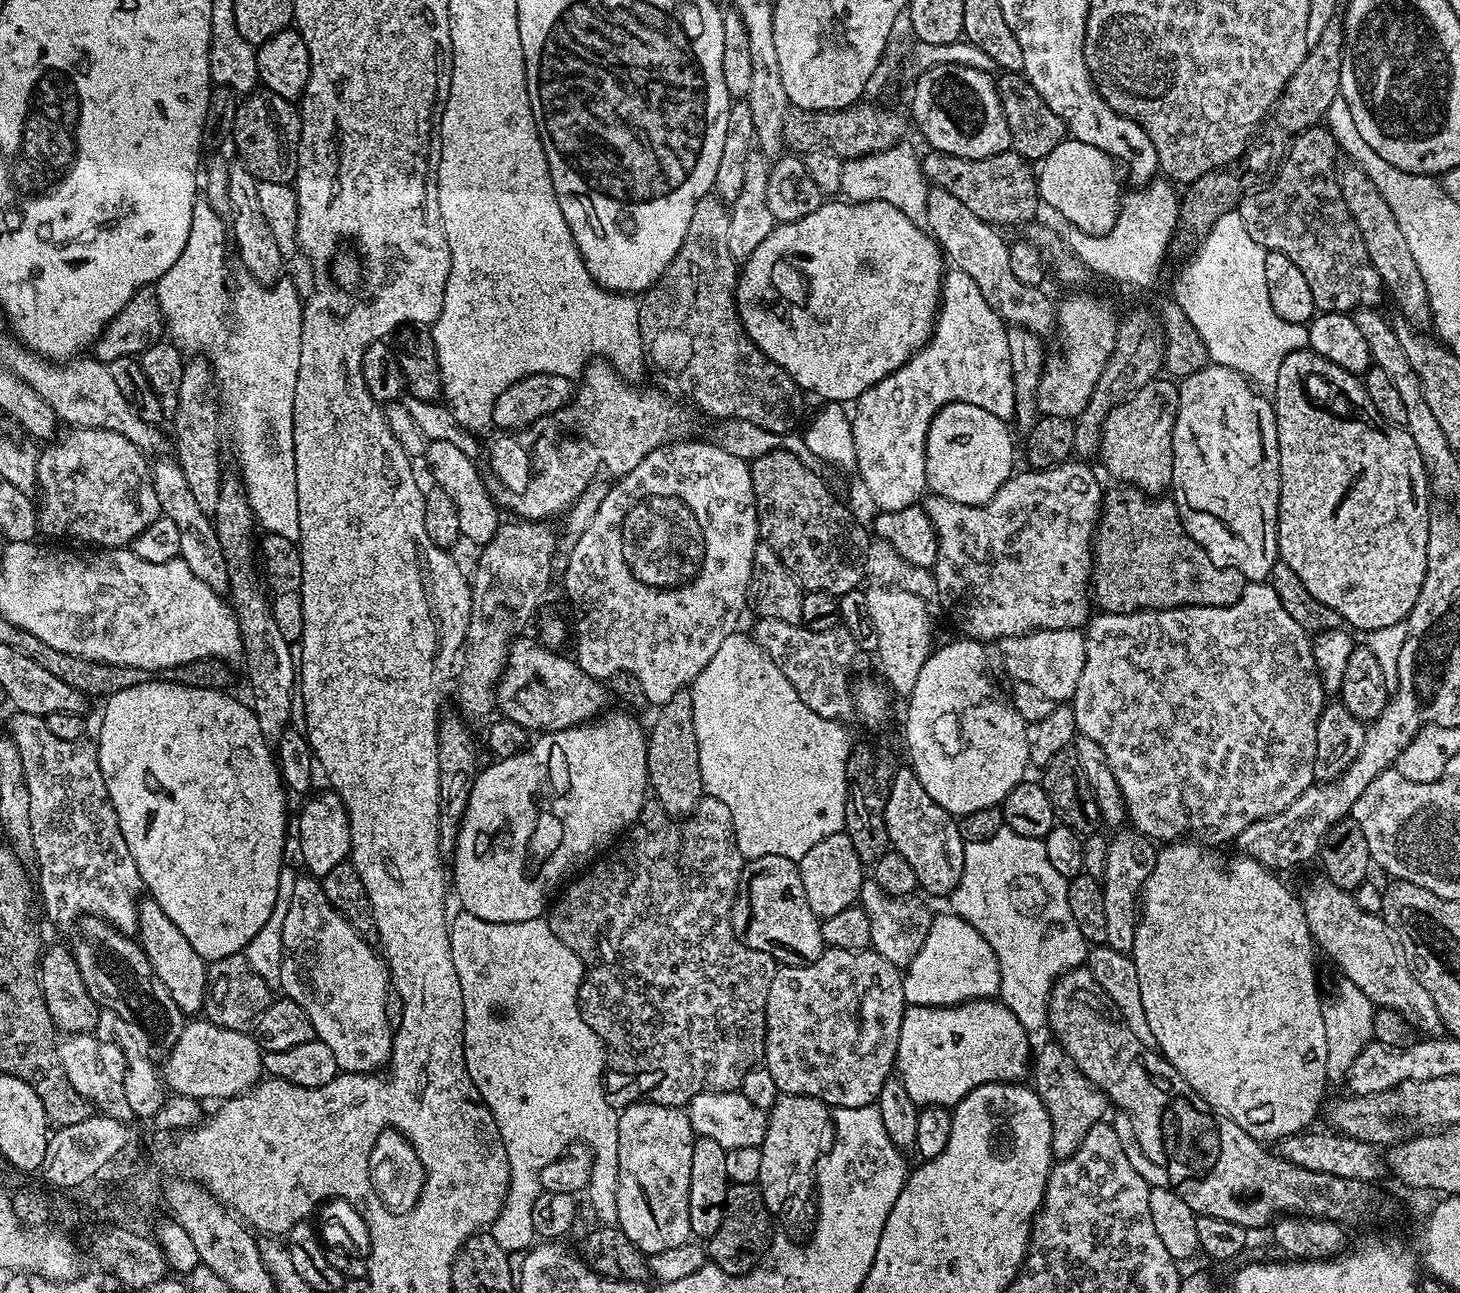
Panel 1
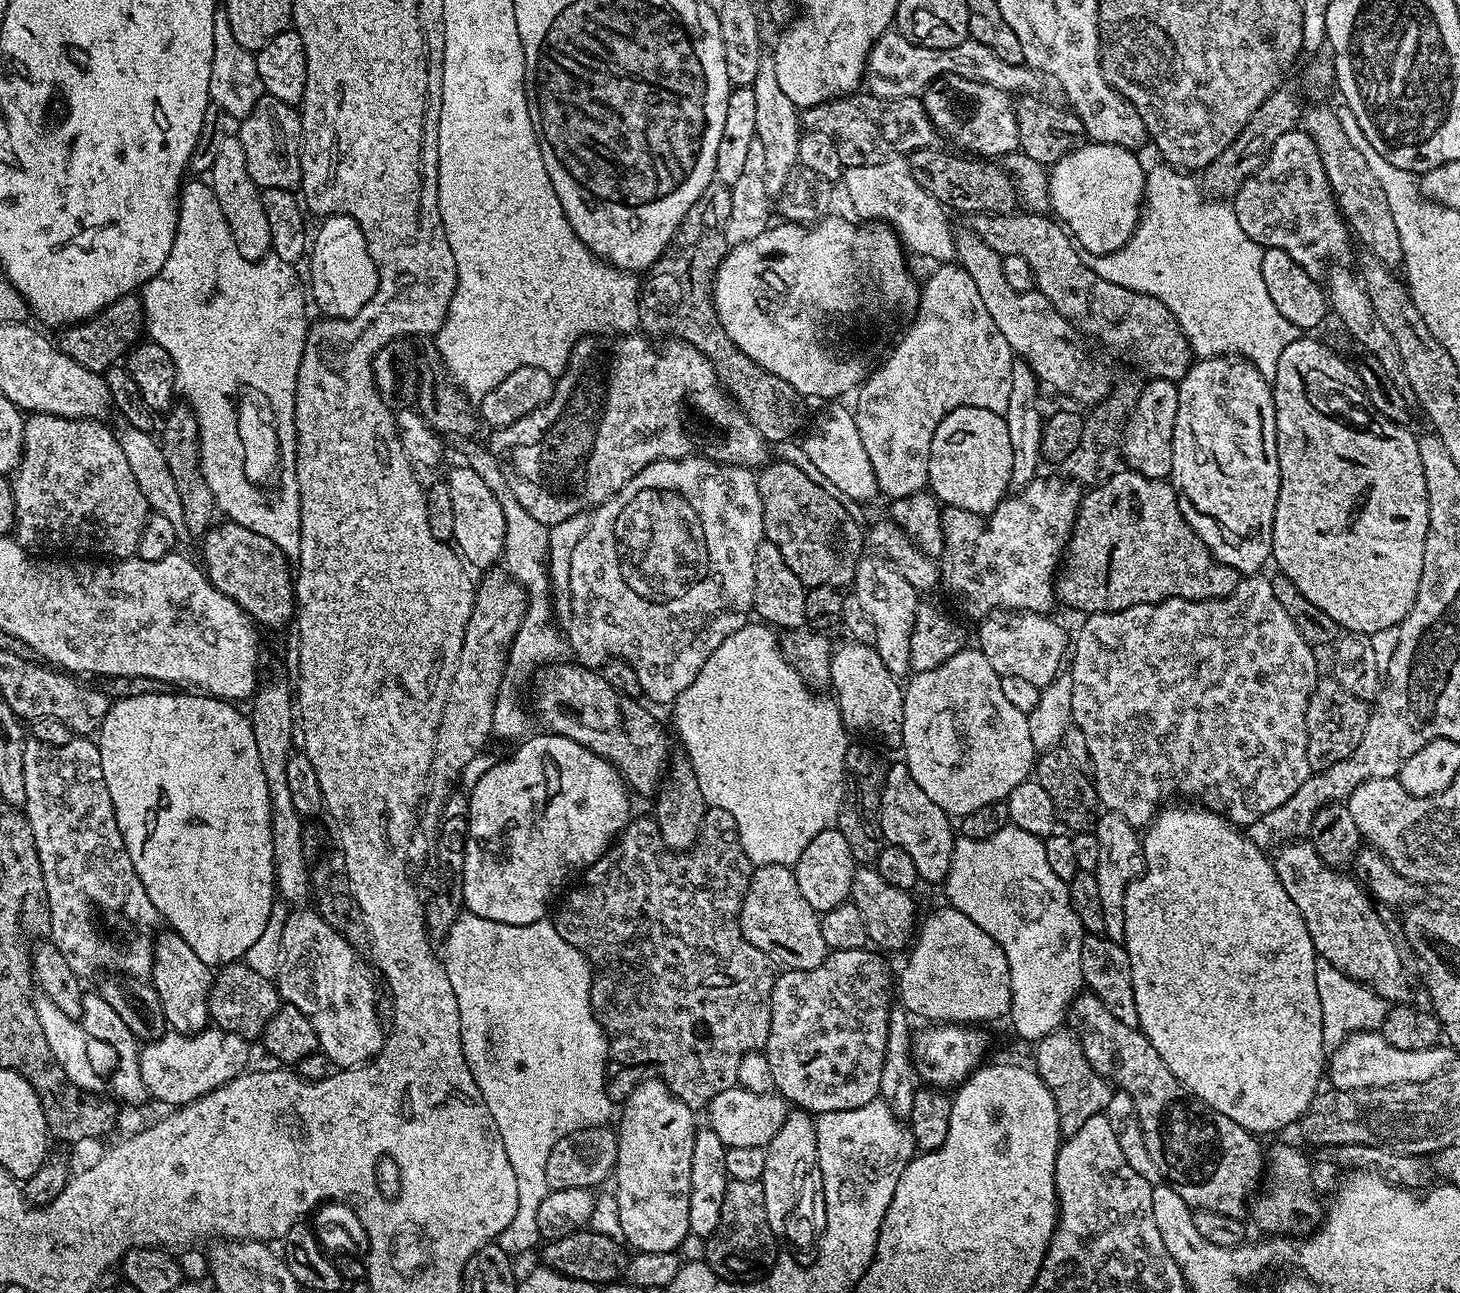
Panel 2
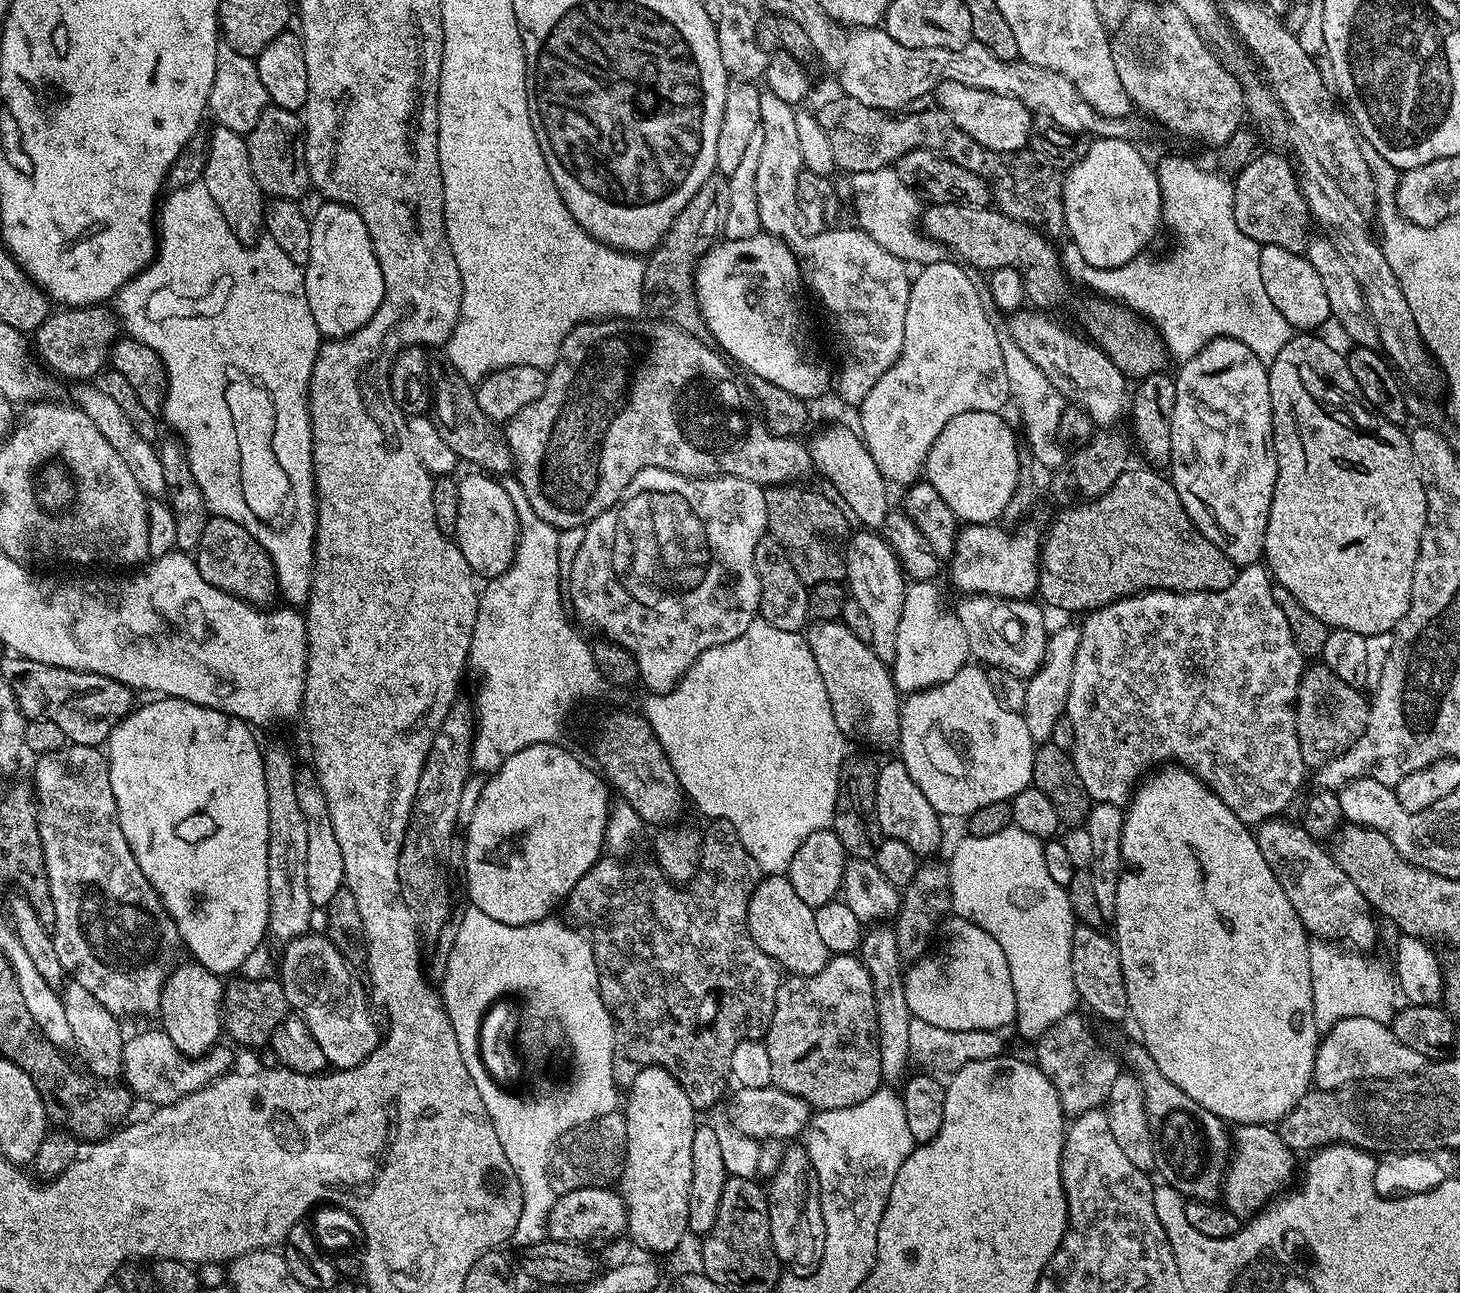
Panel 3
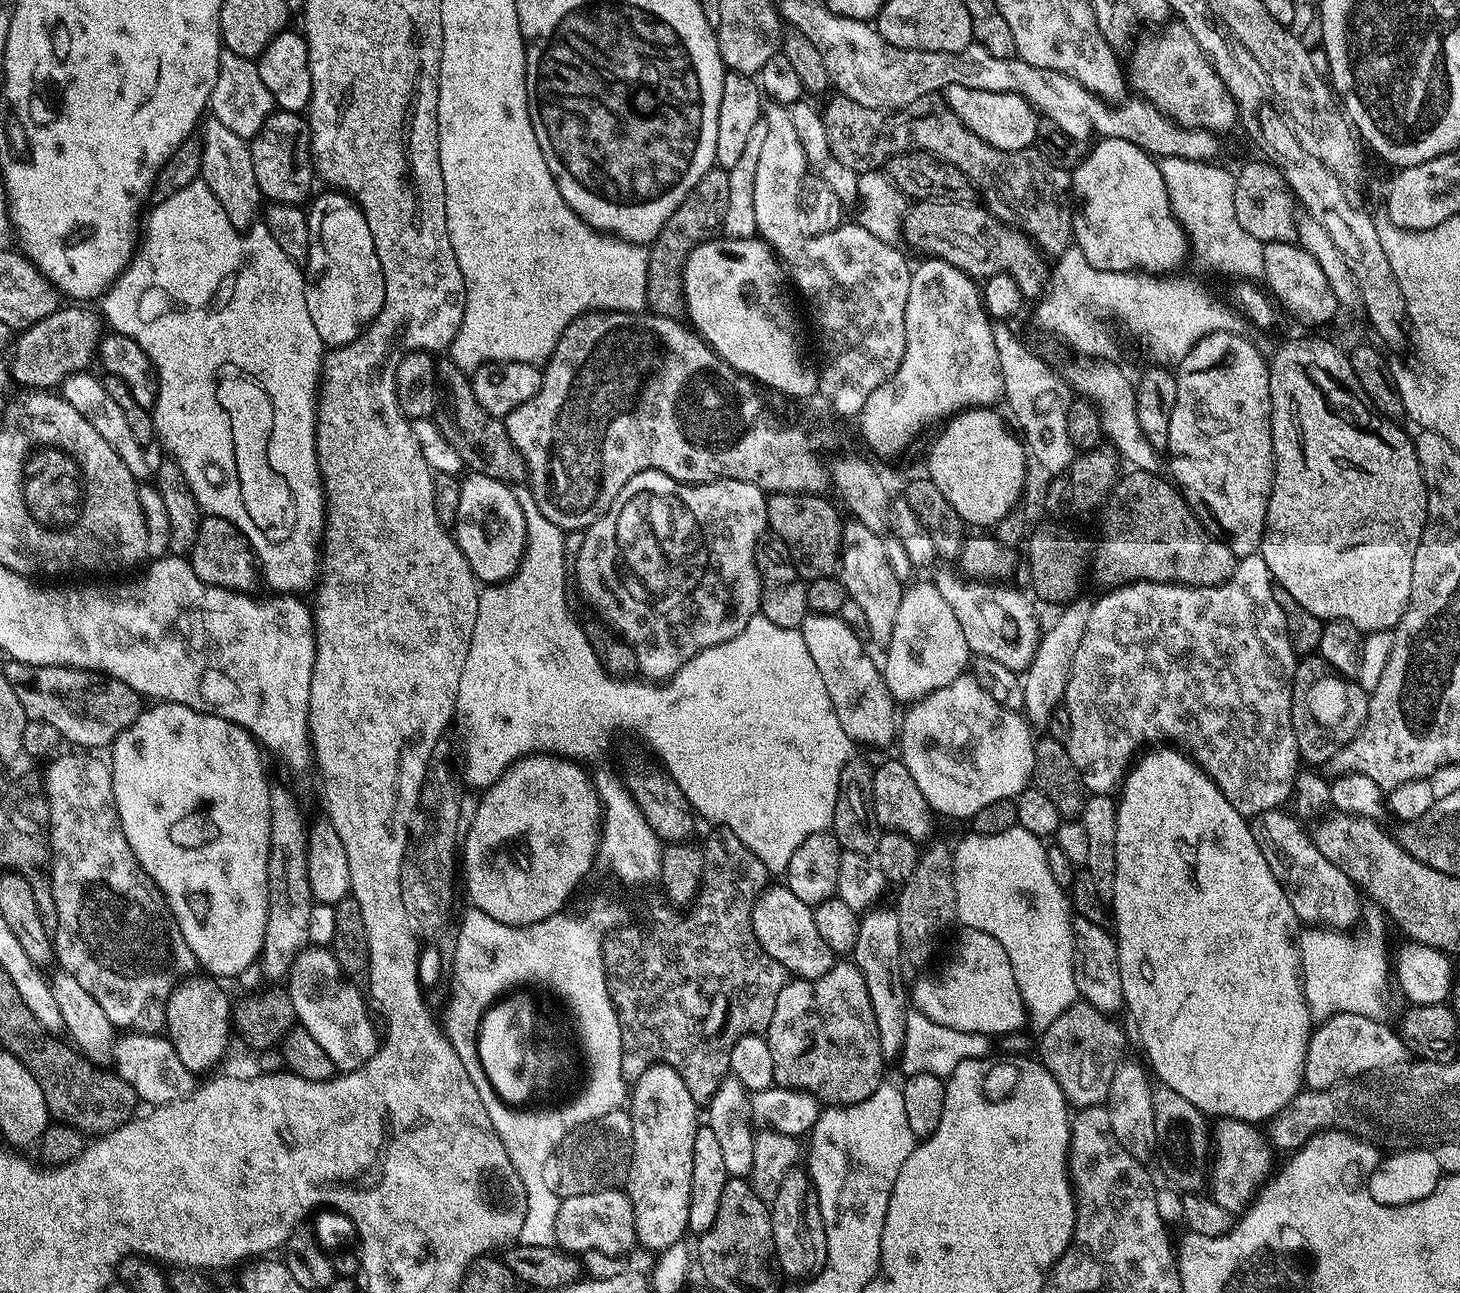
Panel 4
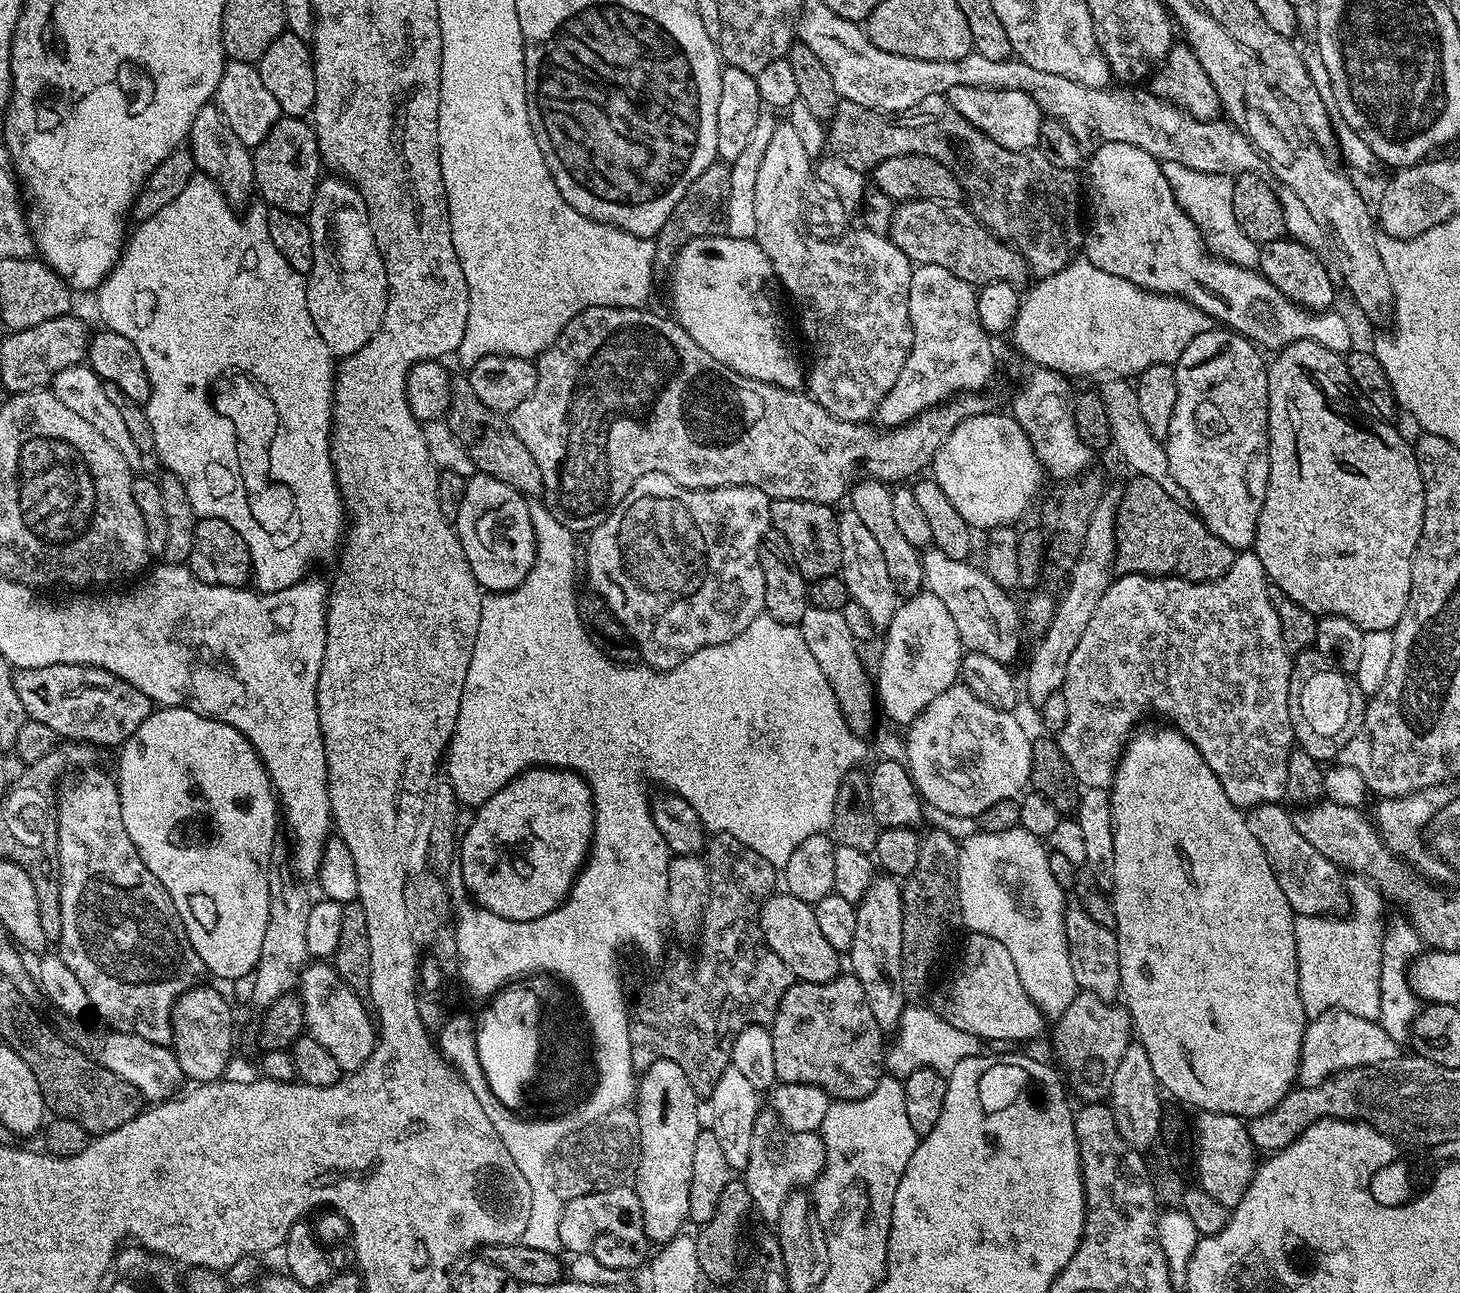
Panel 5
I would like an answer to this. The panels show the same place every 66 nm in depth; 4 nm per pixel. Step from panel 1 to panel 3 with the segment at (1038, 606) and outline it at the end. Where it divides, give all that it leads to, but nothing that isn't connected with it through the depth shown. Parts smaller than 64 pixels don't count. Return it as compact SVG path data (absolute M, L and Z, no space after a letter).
M999 523L964 524L956 536L950 561L952 584L960 594L970 596L1003 596L1006 600L1027 600L1037 595L1040 587L1040 549L1042 532L1024 524L1017 532L1008 533Z

